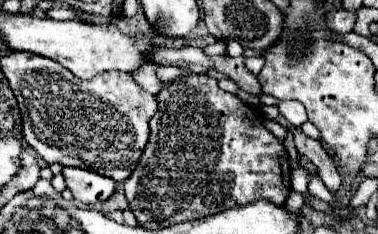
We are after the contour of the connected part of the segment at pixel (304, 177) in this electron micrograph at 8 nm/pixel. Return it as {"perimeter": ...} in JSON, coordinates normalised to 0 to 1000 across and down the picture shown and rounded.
{"perimeter":[[[786,718],[772,726],[770,739],[770,803],[780,816],[802,829],[802,842],[812,838],[812,799],[817,782],[817,739],[804,718]]]}

